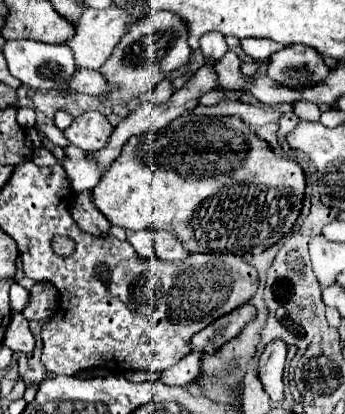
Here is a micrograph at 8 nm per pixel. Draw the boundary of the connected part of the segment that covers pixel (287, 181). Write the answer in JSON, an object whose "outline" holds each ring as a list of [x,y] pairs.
{"outline":[[[186,114],[172,120],[162,130],[130,138],[120,156],[102,174],[92,196],[94,206],[112,226],[120,226],[130,232],[146,228],[168,230],[192,254],[260,254],[292,230],[302,208],[304,186],[306,178],[298,162],[278,158],[240,118]]]}

